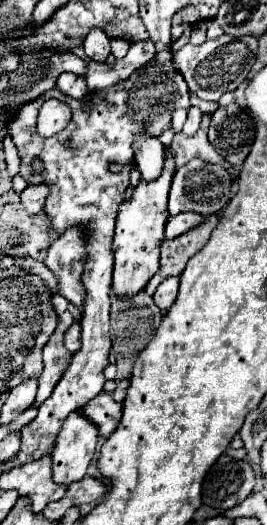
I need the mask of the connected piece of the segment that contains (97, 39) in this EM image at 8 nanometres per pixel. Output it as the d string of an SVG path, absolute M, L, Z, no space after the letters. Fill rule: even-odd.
M94 28L84 40L84 52L94 62L106 62L106 58L110 56L110 38Z

